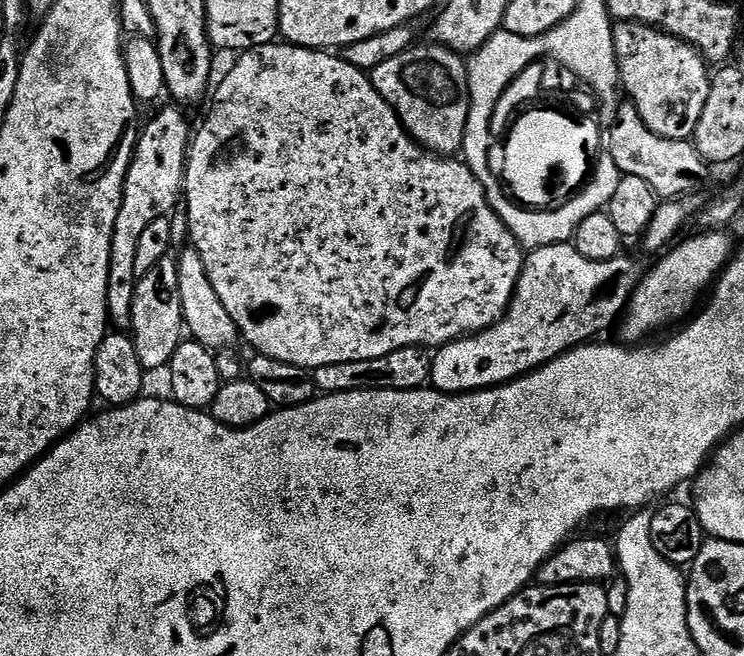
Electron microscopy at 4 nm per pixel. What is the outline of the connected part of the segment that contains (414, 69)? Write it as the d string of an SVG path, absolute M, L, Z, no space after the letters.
M439 42L431 43L408 48L398 54L398 58L389 58L382 62L382 66L372 69L370 75L374 90L378 90L378 94L382 94L384 101L395 110L409 136L426 151L452 158L464 147L464 131L470 114L468 65L461 53L452 52Z

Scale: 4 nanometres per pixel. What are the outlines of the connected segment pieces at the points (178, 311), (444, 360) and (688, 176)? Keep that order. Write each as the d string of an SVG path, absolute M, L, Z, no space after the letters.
M171 255L164 256L158 266L154 266L145 276L137 279L130 335L138 350L138 362L142 362L145 370L167 369L174 358L174 350L178 350L180 341L185 339L182 298L178 294L178 270L176 260Z
M572 242L531 249L525 255L524 269L516 283L516 293L512 296L508 315L480 332L452 340L439 349L432 358L431 387L438 392L453 394L499 388L510 380L516 380L527 372L533 372L535 368L549 364L569 348L595 341L599 332L606 331L612 323L613 327L623 317L641 279L642 267L627 254L618 255L613 260L591 260L578 254Z
M631 102L623 103L617 106L612 116L612 125L606 128L607 159L617 164L621 174L643 178L661 201L687 198L699 193L699 188L708 180L710 165L702 158L702 154L698 154L696 145L691 140L662 138L654 134L646 122L642 122L634 105Z

